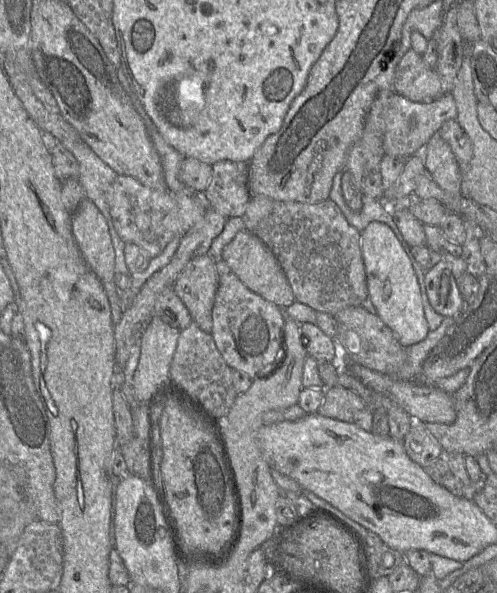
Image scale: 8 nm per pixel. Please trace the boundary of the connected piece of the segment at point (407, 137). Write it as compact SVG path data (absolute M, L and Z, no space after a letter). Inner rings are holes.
M394 92L386 114L386 126L383 135L383 149L387 156L408 158L421 153L432 136L449 119L456 119L457 107L451 93L444 94L432 102L413 102Z

